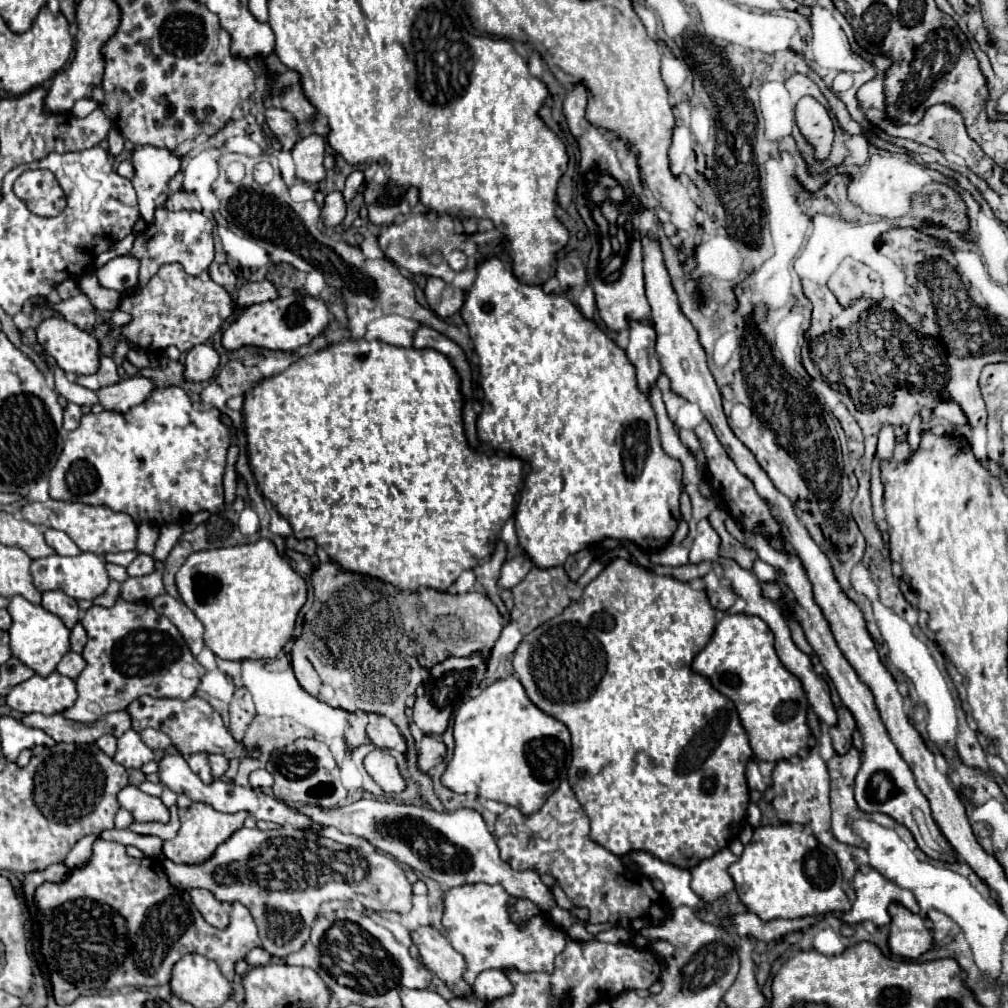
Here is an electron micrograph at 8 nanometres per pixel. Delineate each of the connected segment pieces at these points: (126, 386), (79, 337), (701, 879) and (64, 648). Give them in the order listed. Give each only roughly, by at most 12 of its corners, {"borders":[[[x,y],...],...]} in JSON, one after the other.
{"borders":[[[129,377],[101,387],[105,411],[125,413],[149,397],[153,381]],[[61,317],[45,319],[37,343],[65,373],[99,369],[99,343]],[[725,847],[691,872],[691,888],[705,903],[735,889]],[[11,597],[13,657],[47,677],[69,651],[63,621]]]}

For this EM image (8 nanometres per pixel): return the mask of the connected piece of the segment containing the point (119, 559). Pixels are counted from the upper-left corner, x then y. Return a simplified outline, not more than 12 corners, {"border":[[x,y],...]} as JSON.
{"border":[[137,551],[107,553],[105,563],[127,567],[137,555]]}

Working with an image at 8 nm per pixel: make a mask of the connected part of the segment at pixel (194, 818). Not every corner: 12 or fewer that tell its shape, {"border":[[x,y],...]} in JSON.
{"border":[[211,805],[179,809],[181,827],[163,843],[173,863],[207,861],[249,813]]}

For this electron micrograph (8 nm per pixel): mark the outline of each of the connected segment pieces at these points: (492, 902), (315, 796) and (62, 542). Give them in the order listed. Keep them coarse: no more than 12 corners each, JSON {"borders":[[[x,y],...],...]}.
{"borders":[[[501,885],[445,893],[443,927],[485,969],[553,971],[567,933],[545,917],[509,921]],[[297,739],[265,769],[283,803],[331,809],[347,789],[329,747]],[[43,529],[47,545],[57,555],[81,553],[69,535],[57,529]]]}

